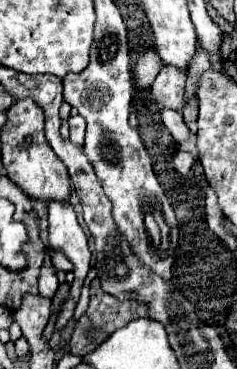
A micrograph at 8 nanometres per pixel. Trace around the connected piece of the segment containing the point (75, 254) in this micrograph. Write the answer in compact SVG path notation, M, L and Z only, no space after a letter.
M50 201L48 203L48 221L50 221L50 247L52 251L64 253L74 263L74 283L70 295L62 306L56 329L62 329L72 319L75 306L79 300L82 283L90 269L90 249L86 235L76 221L76 213L70 201Z

